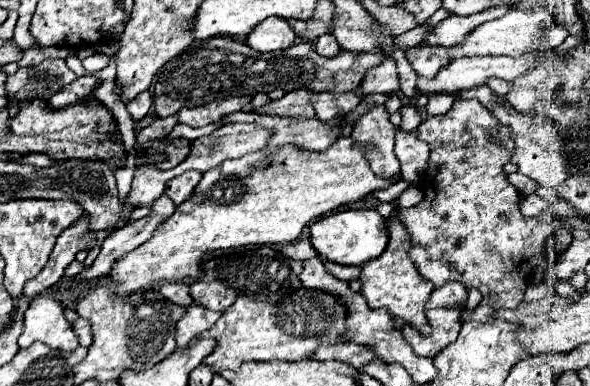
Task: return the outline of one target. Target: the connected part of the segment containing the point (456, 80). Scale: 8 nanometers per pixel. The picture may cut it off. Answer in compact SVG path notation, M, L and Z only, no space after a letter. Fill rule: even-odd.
M529 52L525 56L519 58L509 58L509 56L477 56L477 58L459 58L453 60L451 64L447 64L435 78L425 80L425 78L417 78L417 90L419 92L447 92L447 94L455 94L461 92L463 88L473 88L473 86L481 86L487 82L487 78L497 76L503 80L515 80L517 76L521 76L523 72L527 72L531 66L539 64L539 56L541 52Z

